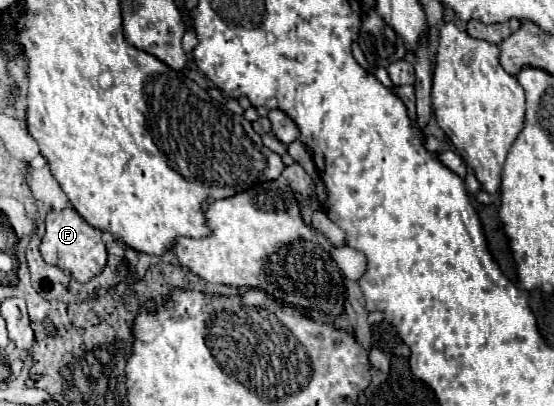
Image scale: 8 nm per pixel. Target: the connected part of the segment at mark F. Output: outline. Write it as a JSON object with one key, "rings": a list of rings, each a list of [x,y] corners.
{"rings":[[[75,210],[49,212],[45,218],[45,236],[41,240],[41,256],[47,264],[69,272],[77,282],[89,282],[103,272],[107,262],[107,248],[101,240],[101,232],[89,226]]]}

